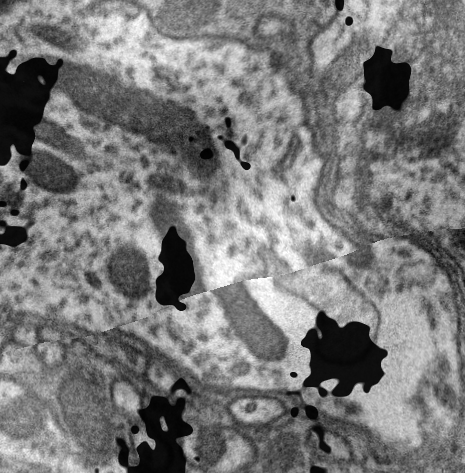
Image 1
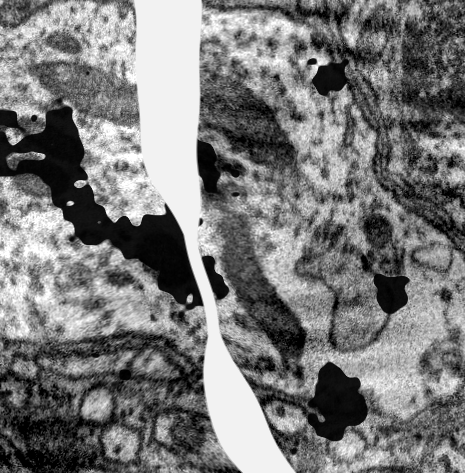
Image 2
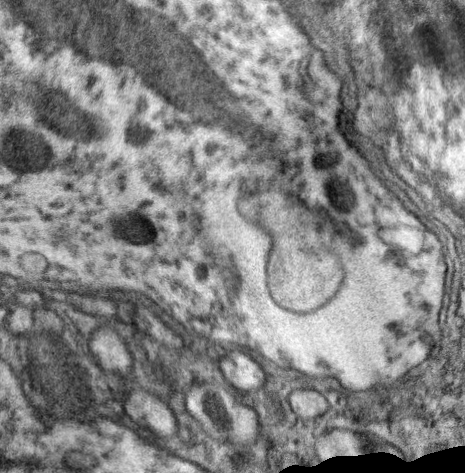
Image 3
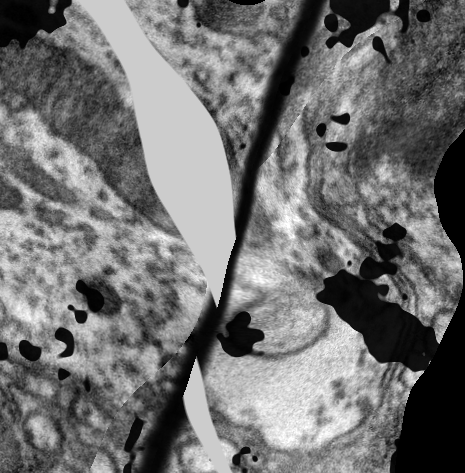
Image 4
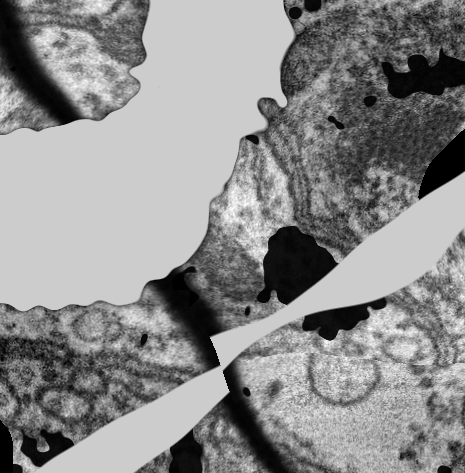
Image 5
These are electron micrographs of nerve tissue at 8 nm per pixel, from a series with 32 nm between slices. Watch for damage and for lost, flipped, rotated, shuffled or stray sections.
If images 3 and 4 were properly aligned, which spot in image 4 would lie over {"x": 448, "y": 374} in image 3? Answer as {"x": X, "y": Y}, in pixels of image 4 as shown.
{"x": 381, "y": 444}

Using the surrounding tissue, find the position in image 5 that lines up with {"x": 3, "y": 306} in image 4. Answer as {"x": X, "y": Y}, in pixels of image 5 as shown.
{"x": 110, "y": 316}

